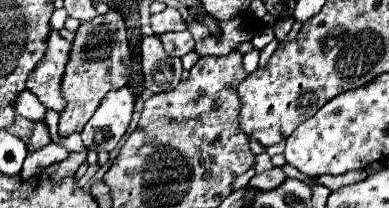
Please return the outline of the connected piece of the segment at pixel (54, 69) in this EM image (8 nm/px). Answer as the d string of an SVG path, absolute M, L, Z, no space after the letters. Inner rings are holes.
M50 30L50 36L46 40L46 56L38 68L30 74L30 80L26 82L26 88L46 106L56 112L64 108L64 100L60 96L60 80L64 74L64 66L68 62L70 54L70 42L64 40L58 30Z

